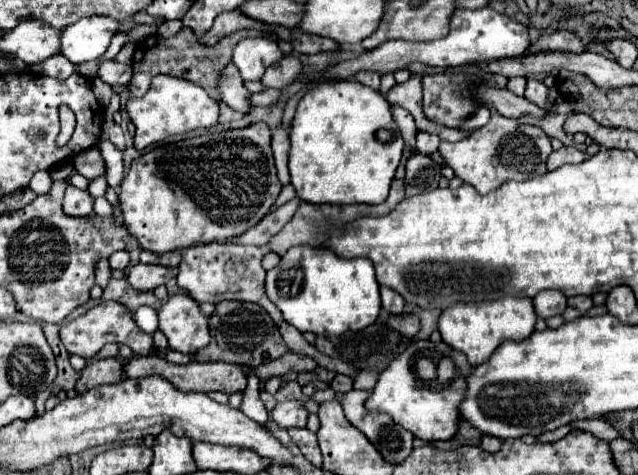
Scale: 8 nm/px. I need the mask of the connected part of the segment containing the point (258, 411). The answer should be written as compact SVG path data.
M249 382L249 384L247 384L247 390L245 390L245 394L243 394L243 402L241 402L239 410L241 410L247 418L251 418L253 422L257 422L257 424L267 424L269 414L267 414L265 404L263 404L261 398L259 398L259 382Z

